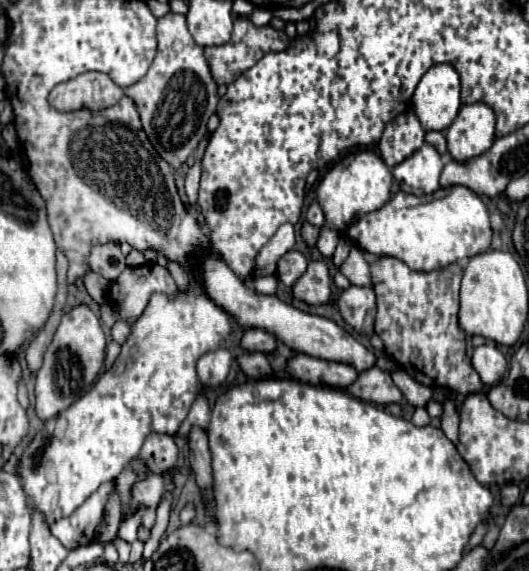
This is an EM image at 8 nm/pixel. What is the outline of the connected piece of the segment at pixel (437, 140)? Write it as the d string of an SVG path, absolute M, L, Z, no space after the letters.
M429 131L425 141L427 141L429 145L433 145L433 147L441 153L441 157L443 157L443 161L445 161L445 163L449 163L449 161L451 161L451 155L449 155L449 151L447 151L447 147L445 147L445 137L443 137L443 133L441 133L441 131Z

